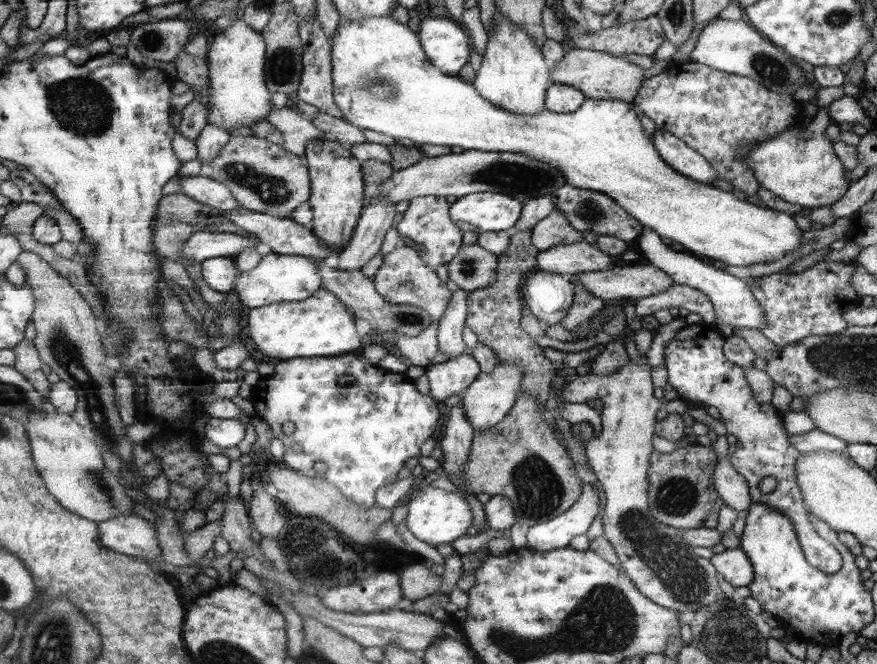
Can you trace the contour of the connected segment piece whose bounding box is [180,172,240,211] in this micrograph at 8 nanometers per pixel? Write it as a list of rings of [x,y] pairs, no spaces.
[[[205,172],[197,176],[181,177],[180,186],[182,194],[194,197],[202,204],[220,211],[240,207],[240,202],[236,200],[236,196],[232,196],[231,189],[226,184],[206,176]]]

